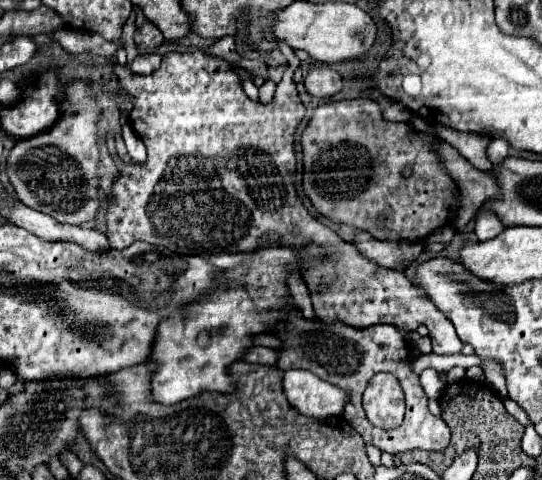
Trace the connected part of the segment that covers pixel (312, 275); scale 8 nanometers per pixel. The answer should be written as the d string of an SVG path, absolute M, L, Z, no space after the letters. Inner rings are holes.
M192 51L192 53L166 53L162 57L162 65L160 69L156 69L154 73L150 75L136 75L136 73L130 73L126 69L120 69L116 71L118 79L120 79L120 85L124 91L128 91L130 95L134 95L134 107L130 111L130 123L132 123L132 129L140 135L140 139L146 143L146 149L148 149L148 161L146 165L126 165L120 173L118 173L118 181L114 183L114 197L110 201L110 207L108 207L108 239L110 239L110 245L112 249L124 249L136 241L146 241L146 243L152 243L152 245L162 245L162 247L168 247L170 251L174 253L182 253L182 255L198 255L198 257L214 257L214 255L222 255L222 253L238 253L238 251L254 251L258 249L264 239L270 235L270 233L278 233L280 237L280 245L292 249L294 253L298 253L300 257L300 267L302 267L302 277L310 289L310 295L312 295L312 305L314 305L314 311L316 311L316 317L326 323L332 323L332 321L342 321L346 325L352 325L352 327L368 327L368 325L376 325L376 323L392 323L396 325L400 331L404 329L416 329L418 325L426 325L428 331L430 331L430 339L432 339L432 347L434 347L434 353L438 355L452 355L452 353L462 353L462 341L458 339L456 331L454 331L454 325L448 317L444 317L442 311L438 311L434 305L430 305L430 299L420 291L420 289L414 289L414 285L406 279L404 273L400 271L394 271L394 269L386 269L386 267L380 267L368 259L364 259L356 247L344 239L340 239L330 227L326 227L324 223L316 221L310 217L310 213L306 211L306 207L302 205L302 201L298 199L296 195L296 189L294 189L294 171L296 171L296 155L294 155L294 131L300 123L300 119L304 117L304 105L298 97L298 91L296 91L296 85L292 83L292 73L294 69L288 69L282 77L282 81L278 83L278 89L276 89L276 95L272 99L272 103L268 105L262 105L262 103L254 103L248 99L248 95L244 93L244 87L242 87L242 81L238 77L238 73L222 59L214 59L210 55L204 55L202 51ZM310 243L316 245L320 249L320 257L314 257L310 253Z

